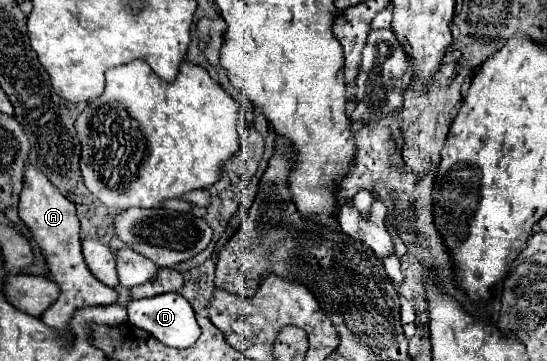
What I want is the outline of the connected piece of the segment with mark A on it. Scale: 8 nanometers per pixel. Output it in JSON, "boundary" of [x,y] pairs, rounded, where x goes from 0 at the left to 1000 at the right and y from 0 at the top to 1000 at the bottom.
{"boundary":[[[48,454],[44,465],[44,521],[37,537],[37,604],[48,615],[48,626],[59,637],[66,670],[73,676],[77,698],[84,704],[84,726],[91,742],[91,759],[99,781],[110,792],[113,814],[110,825],[77,870],[77,892],[88,903],[102,909],[108,925],[113,925],[122,945],[128,945],[128,928],[122,928],[124,886],[135,870],[139,853],[154,848],[186,848],[186,842],[212,842],[216,837],[216,809],[208,798],[197,798],[157,737],[157,720],[150,709],[150,670],[143,654],[146,620],[139,604],[139,576],[135,565],[117,548],[102,515],[59,454]]]}

